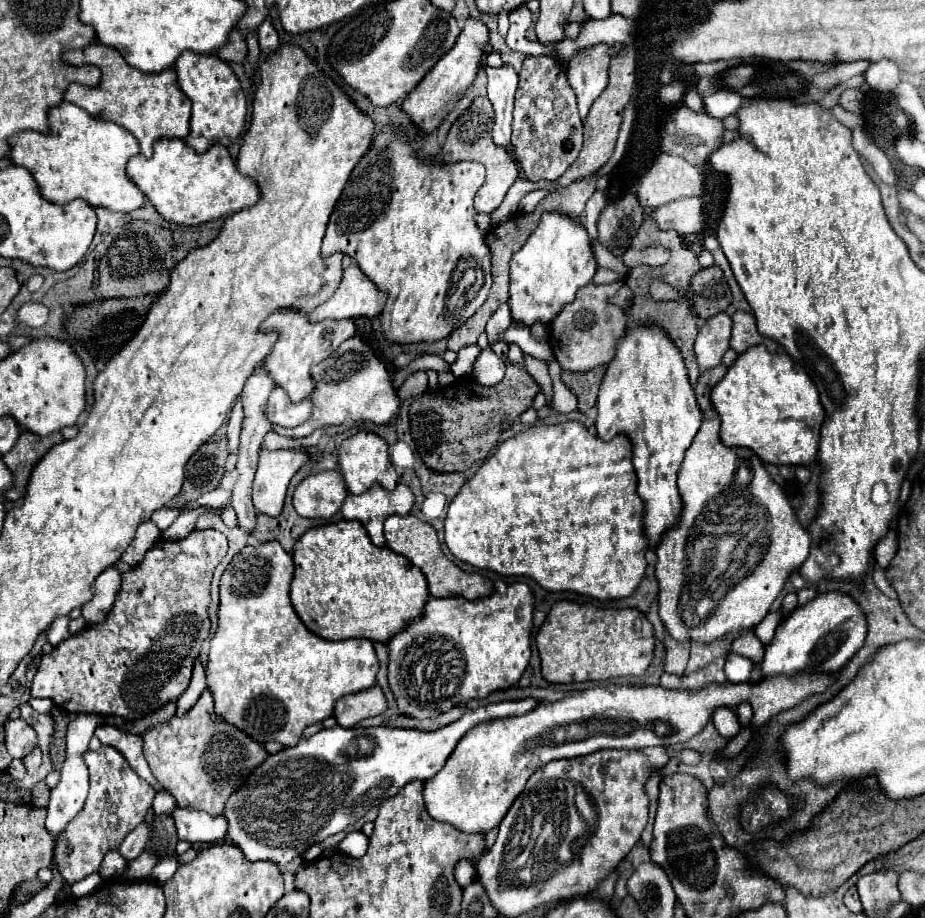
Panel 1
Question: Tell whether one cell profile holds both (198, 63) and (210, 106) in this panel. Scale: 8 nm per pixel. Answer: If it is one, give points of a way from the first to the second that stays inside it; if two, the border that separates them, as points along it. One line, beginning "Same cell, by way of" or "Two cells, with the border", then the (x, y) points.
Same cell, by way of (219, 102)

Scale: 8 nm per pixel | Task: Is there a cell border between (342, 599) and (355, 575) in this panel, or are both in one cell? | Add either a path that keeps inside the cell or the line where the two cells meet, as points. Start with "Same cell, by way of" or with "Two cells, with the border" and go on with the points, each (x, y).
Same cell, by way of (342, 584), (349, 567)

